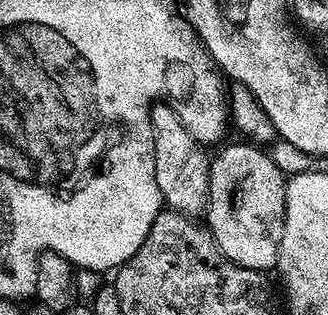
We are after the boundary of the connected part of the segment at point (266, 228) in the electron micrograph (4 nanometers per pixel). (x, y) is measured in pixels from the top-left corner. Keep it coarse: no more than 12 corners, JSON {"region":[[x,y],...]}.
{"region":[[264,149],[212,155],[207,229],[235,265],[276,267],[287,178]]}

